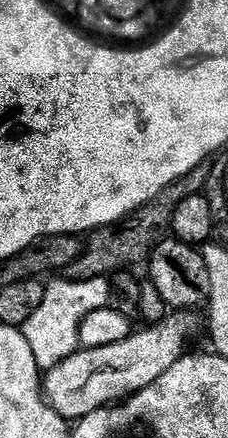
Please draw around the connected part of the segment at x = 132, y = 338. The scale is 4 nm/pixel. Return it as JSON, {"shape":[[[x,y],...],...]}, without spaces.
{"shape":[[[188,309],[169,313],[161,323],[145,326],[145,331],[133,330],[126,341],[118,345],[102,345],[102,349],[79,349],[72,356],[46,371],[42,379],[42,394],[60,416],[79,421],[98,409],[123,401],[149,387],[170,365],[189,350],[188,338],[202,327],[202,319]]]}

